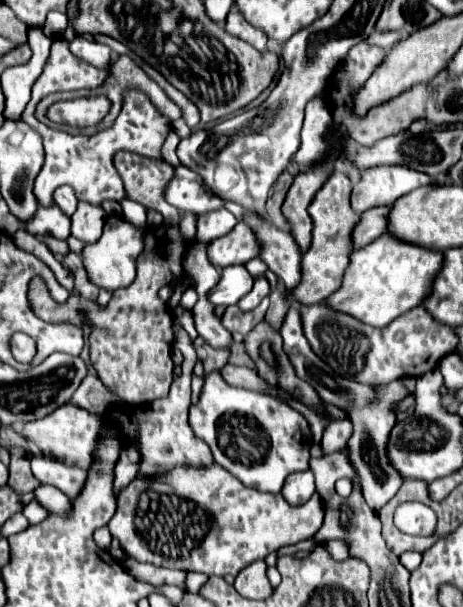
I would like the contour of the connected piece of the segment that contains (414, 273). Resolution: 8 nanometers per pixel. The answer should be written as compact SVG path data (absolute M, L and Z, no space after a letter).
M382 234L364 248L352 254L352 262L344 274L340 290L336 290L322 304L346 312L370 326L382 328L404 312L420 306L428 298L434 278L442 270L444 252L408 244L394 234Z

